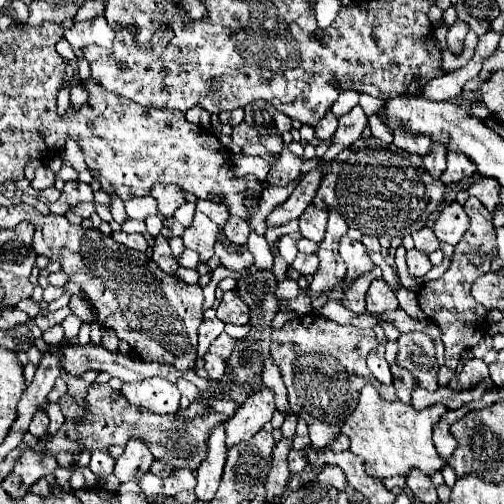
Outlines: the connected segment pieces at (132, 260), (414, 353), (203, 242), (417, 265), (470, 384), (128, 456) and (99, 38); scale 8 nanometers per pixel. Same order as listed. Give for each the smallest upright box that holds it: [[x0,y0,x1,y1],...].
[[39,217,203,371],[397,331,437,391],[183,213,237,259],[407,249,433,277],[447,359,489,391],[115,441,153,483],[65,17,111,49]]

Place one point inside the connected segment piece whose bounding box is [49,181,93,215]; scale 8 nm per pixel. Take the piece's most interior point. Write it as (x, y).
(75, 192)

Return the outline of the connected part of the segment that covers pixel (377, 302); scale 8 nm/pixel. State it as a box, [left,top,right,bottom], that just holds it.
[367,279,399,315]

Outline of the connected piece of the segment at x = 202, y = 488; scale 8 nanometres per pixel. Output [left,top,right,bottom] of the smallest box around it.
[195,425,227,501]

